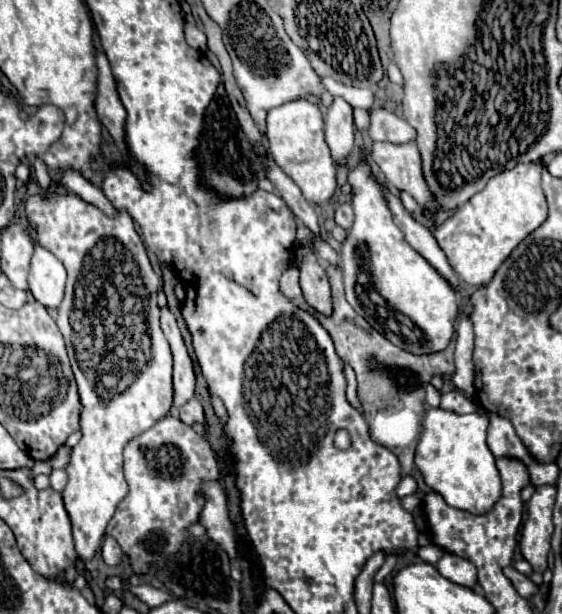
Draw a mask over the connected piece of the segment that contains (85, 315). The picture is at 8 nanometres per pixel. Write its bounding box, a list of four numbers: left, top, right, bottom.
[26,191,174,559]

